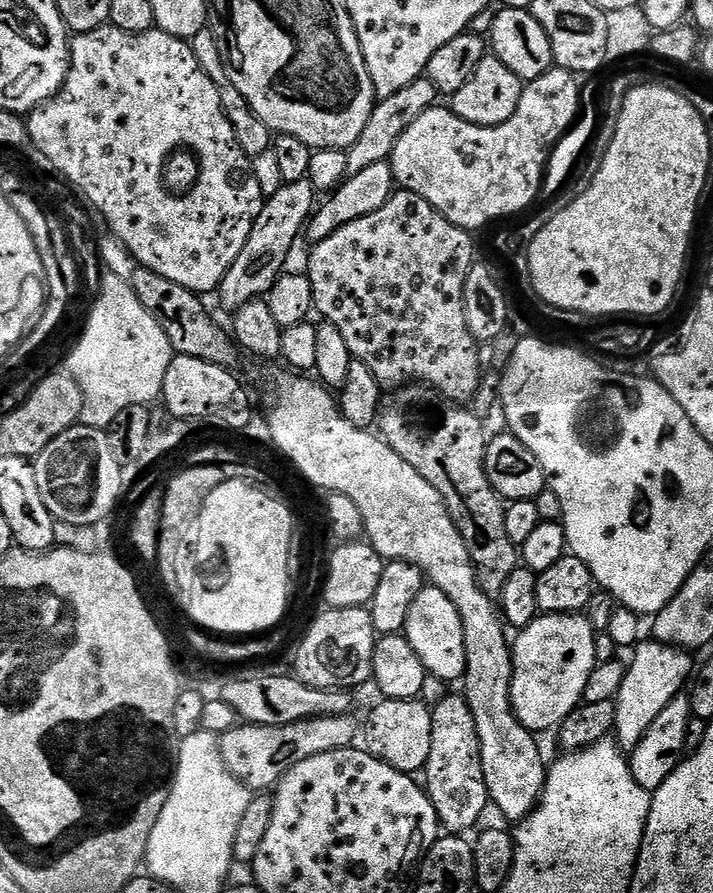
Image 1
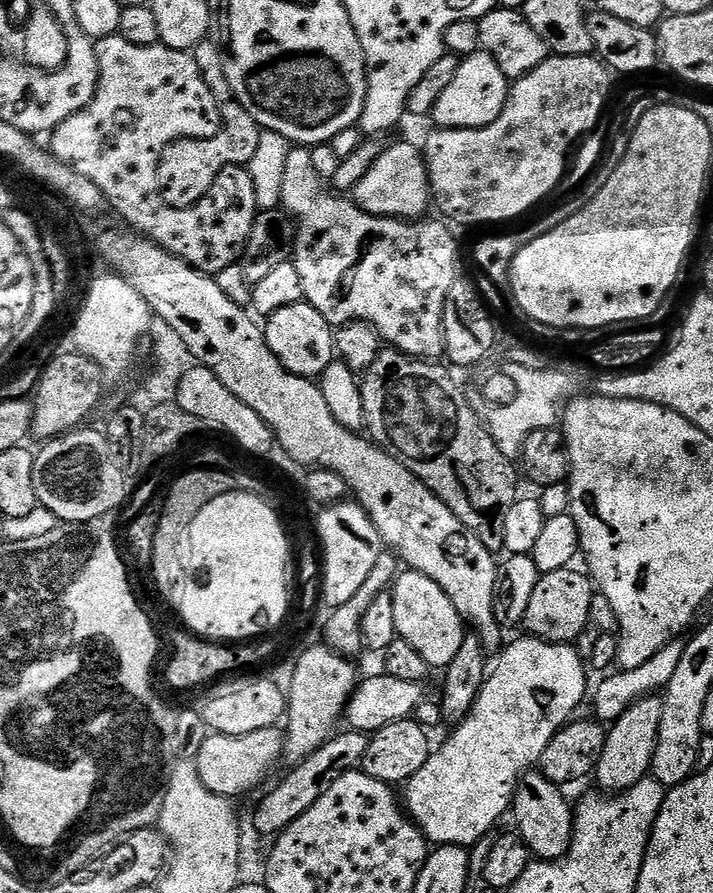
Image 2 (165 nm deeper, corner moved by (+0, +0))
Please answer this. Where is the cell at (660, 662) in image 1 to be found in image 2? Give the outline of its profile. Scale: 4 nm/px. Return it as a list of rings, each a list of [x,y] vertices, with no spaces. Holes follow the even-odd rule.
[[[659,695],[645,696],[636,700],[607,729],[606,746],[602,746],[602,758],[598,758],[598,766],[594,780],[601,784],[608,794],[627,792],[638,782],[642,782],[652,771],[654,750],[658,746],[658,734],[662,726],[662,710],[664,701]]]

